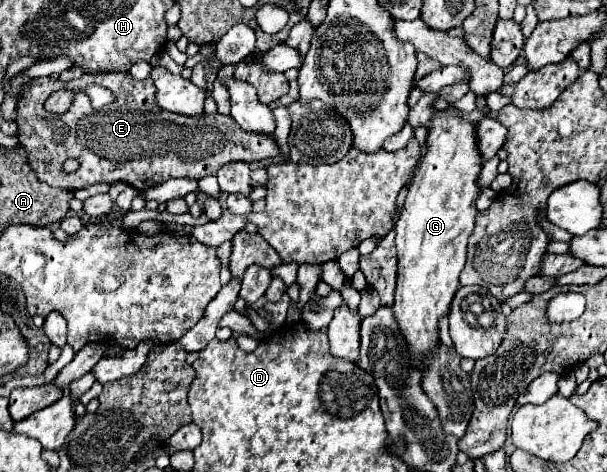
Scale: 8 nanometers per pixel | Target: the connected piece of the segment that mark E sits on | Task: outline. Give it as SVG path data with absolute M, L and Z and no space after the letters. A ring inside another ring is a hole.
M130 73L82 75L80 79L74 79L74 81L68 81L68 83L64 83L64 81L52 81L50 77L38 77L38 79L32 79L32 81L26 83L24 89L20 91L20 99L18 99L18 107L16 107L16 125L18 125L18 139L20 139L20 143L26 147L30 165L32 165L34 171L38 173L40 181L44 181L44 183L48 183L48 185L54 185L54 187L68 189L68 191L84 189L84 187L94 185L94 183L116 183L116 181L124 181L124 183L134 185L138 191L146 191L146 189L150 189L150 187L154 187L154 185L160 185L160 183L164 183L164 181L168 181L168 179L174 179L174 177L202 179L202 177L206 177L206 175L216 175L216 171L218 171L222 165L232 163L232 161L246 161L246 163L252 163L252 161L262 161L262 159L270 159L270 157L276 157L276 155L278 155L278 147L276 147L272 135L256 135L256 133L240 131L238 123L236 123L232 117L224 117L224 115L220 115L220 113L216 113L216 115L206 115L206 113L202 113L202 115L192 115L192 117L190 117L190 115L176 115L176 113L168 113L168 111L160 109L160 107L156 105L156 101L154 101L154 83L152 83L150 79L138 81L138 79L134 79ZM92 83L98 83L98 85L102 85L102 87L108 87L108 89L116 95L116 101L112 101L110 105L104 105L104 107L98 109L98 111L92 109L90 97L88 97L88 93L84 91L84 87L88 87L88 85L92 85ZM60 89L72 89L72 91L76 91L70 109L68 109L66 113L52 113L52 111L46 111L46 107L44 107L46 99L48 99L54 91L60 91ZM68 159L78 159L78 163L80 163L80 167L78 167L74 173L64 173L64 163L66 163Z

